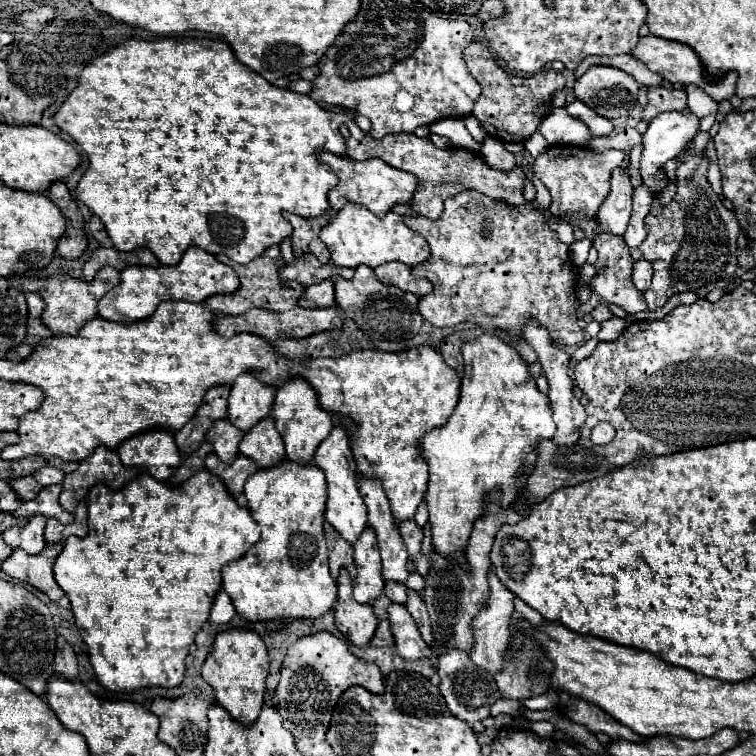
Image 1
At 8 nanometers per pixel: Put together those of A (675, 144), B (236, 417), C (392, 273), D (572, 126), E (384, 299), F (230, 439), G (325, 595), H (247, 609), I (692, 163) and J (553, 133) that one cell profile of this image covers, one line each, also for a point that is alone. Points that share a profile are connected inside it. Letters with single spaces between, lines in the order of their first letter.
A
B
C
D J
E
F
G H
I

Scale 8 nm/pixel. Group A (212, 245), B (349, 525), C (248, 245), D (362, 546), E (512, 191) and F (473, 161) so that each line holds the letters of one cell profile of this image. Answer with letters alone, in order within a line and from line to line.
A C
B
D
E F

